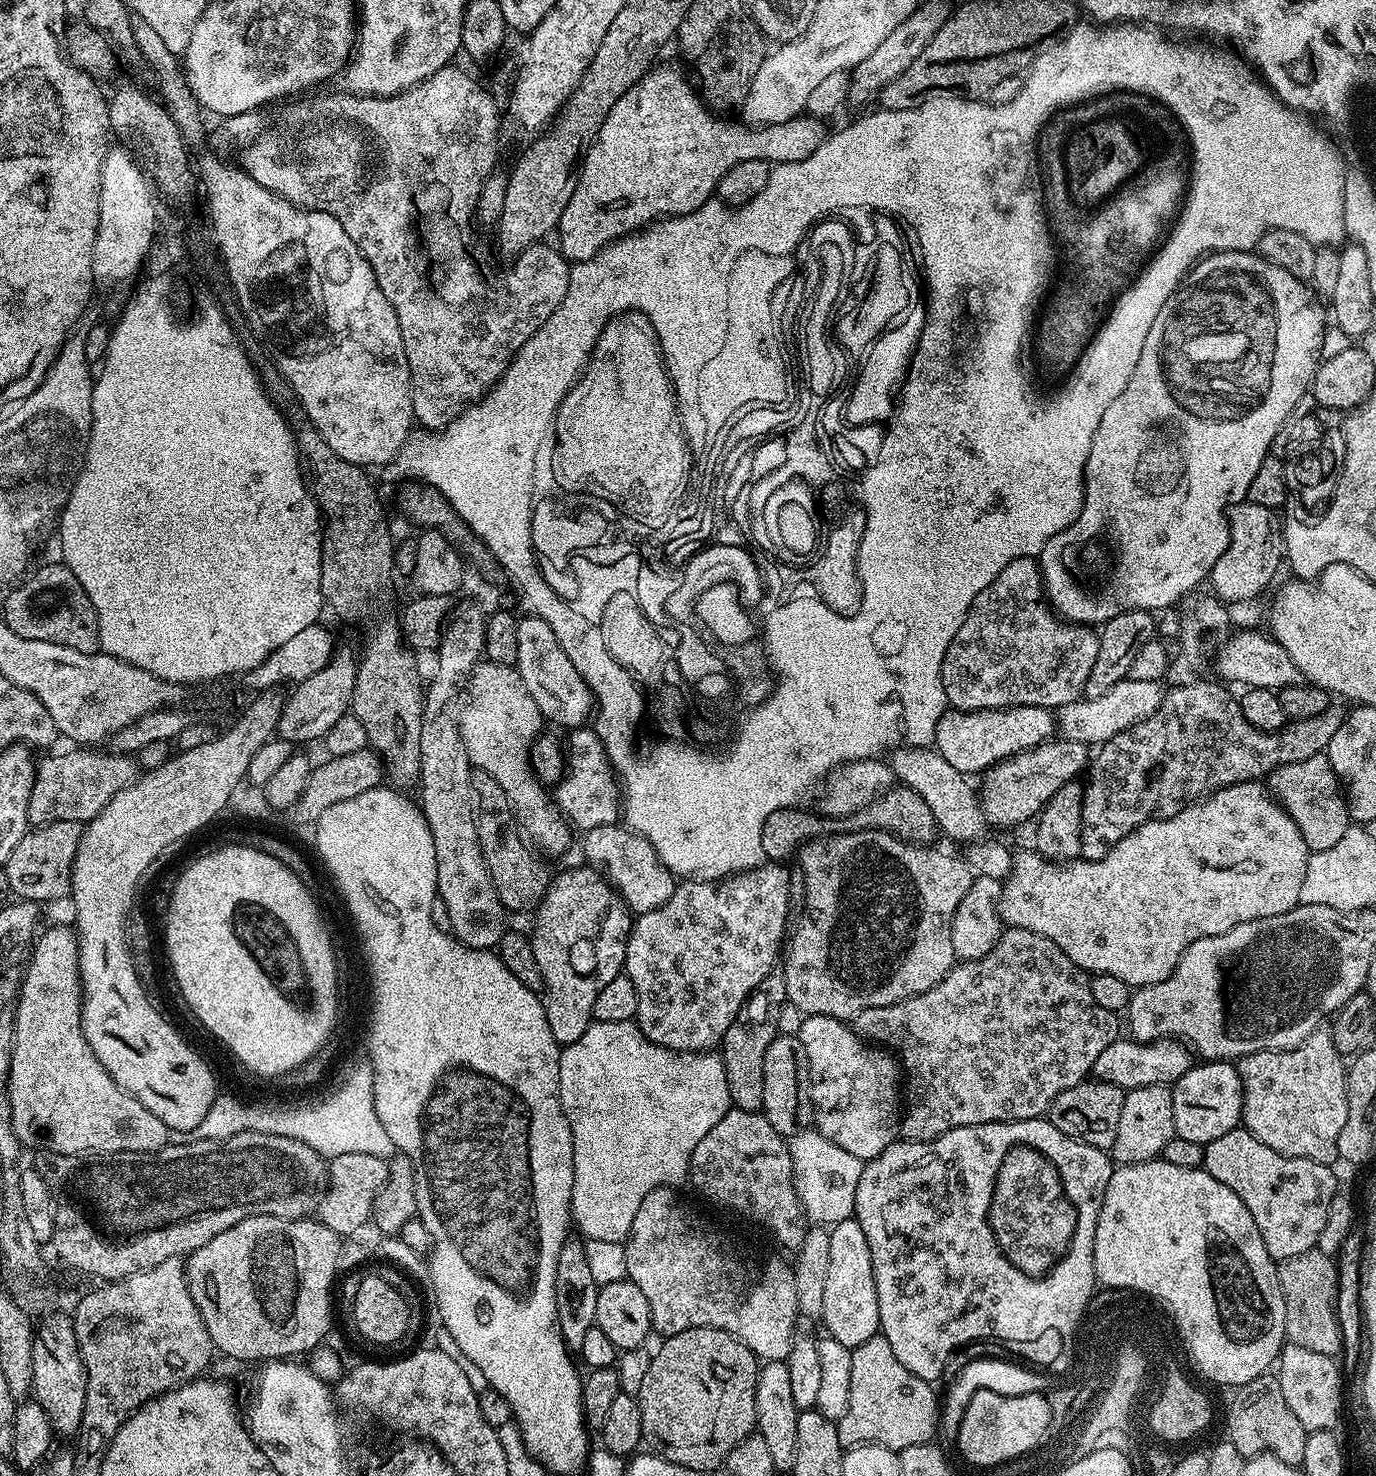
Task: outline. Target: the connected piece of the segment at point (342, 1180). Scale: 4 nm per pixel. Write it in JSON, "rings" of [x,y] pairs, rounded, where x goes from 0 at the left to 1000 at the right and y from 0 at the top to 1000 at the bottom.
{"rings":[[[246,782],[238,790],[238,804],[231,816],[231,826],[248,839],[255,838],[268,829],[273,810],[282,799],[282,788],[272,782]]]}

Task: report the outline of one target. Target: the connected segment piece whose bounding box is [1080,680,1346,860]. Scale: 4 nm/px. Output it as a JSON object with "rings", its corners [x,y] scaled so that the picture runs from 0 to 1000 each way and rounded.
{"rings":[[[869,461],[867,463],[858,463],[855,466],[849,466],[847,468],[844,476],[842,478],[842,481],[839,481],[839,484],[836,484],[836,486],[833,486],[830,489],[827,489],[824,492],[821,492],[818,495],[815,495],[815,497],[813,497],[810,500],[807,500],[801,505],[802,509],[802,516],[800,518],[794,517],[792,520],[794,523],[794,528],[797,531],[799,531],[797,534],[797,537],[791,536],[788,540],[788,545],[786,546],[786,576],[785,580],[789,583],[800,583],[802,580],[805,579],[805,577],[812,572],[815,568],[818,568],[818,565],[821,565],[827,560],[830,560],[836,556],[850,556],[853,551],[856,551],[859,548],[863,547],[869,543],[876,541],[881,537],[893,534],[895,531],[902,531],[906,528],[916,528],[924,525],[927,520],[935,519],[938,516],[949,516],[949,514],[955,514],[956,512],[964,510],[967,505],[967,500],[969,500],[972,492],[975,492],[978,484],[977,480],[966,478],[964,481],[961,481],[961,484],[956,484],[955,486],[949,486],[948,488],[940,488],[930,493],[928,496],[918,496],[916,493],[912,493],[908,489],[906,489],[906,484],[903,484],[900,474],[898,471],[895,472],[890,465],[886,463],[880,463],[878,461]]]}

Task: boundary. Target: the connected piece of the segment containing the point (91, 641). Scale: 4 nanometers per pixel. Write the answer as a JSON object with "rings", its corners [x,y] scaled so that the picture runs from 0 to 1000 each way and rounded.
{"rings":[[[46,381],[40,381],[31,383],[21,393],[15,392],[8,399],[9,401],[3,407],[1,421],[16,432],[39,435],[60,442],[70,441],[73,438],[71,416],[57,392],[54,392]]]}

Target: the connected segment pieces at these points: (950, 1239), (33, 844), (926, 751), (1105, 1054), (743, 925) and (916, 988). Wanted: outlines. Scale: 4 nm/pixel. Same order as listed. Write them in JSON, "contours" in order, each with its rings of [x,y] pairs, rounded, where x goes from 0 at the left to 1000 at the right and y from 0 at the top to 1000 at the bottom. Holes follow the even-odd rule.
{"contours":[[[[730,759],[727,762],[709,762],[708,763],[699,763],[690,766],[678,772],[658,772],[644,776],[641,782],[638,782],[635,785],[630,787],[626,793],[626,798],[624,798],[624,809],[621,809],[621,825],[624,831],[629,836],[629,844],[632,844],[632,855],[635,858],[635,874],[638,874],[638,893],[640,894],[640,902],[647,909],[653,923],[661,928],[661,931],[667,931],[667,934],[675,936],[680,936],[680,934],[689,927],[689,923],[692,921],[692,918],[697,915],[700,911],[703,911],[706,908],[718,908],[719,917],[727,920],[735,920],[736,922],[743,923],[744,926],[751,928],[758,927],[760,925],[774,925],[775,917],[777,915],[777,903],[782,897],[783,893],[788,892],[790,883],[795,877],[795,873],[798,868],[794,860],[795,855],[795,836],[797,835],[797,826],[801,817],[801,812],[804,809],[804,804],[807,801],[810,793],[810,787],[802,778],[796,778],[791,775],[786,774],[786,772],[778,772],[772,766],[769,766],[763,761],[757,761],[752,759]],[[738,776],[750,777],[753,780],[759,781],[766,791],[768,791],[771,797],[773,808],[776,810],[778,814],[782,818],[783,831],[781,833],[780,839],[777,841],[776,848],[773,849],[767,858],[762,860],[761,864],[746,864],[736,863],[737,864],[718,864],[718,841],[719,842],[719,834],[718,829],[718,817],[719,810],[719,801],[724,797],[725,792],[718,791],[718,780],[729,782]]],[[[46,556],[24,560],[7,576],[7,581],[1,586],[9,608],[15,610],[44,610],[52,604],[52,585],[57,579],[62,559],[57,556]]],[[[680,506],[649,507],[644,517],[648,520],[649,526],[656,533],[665,535],[670,541],[670,543],[676,546],[681,562],[685,566],[687,564],[692,568],[698,569],[701,573],[716,568],[717,556],[710,535],[706,535],[706,531],[703,529],[706,528],[701,524],[693,522],[693,519],[690,519],[690,516],[688,516],[688,514],[685,514],[685,511],[680,509]]],[[[812,703],[798,714],[798,720],[795,720],[793,728],[797,732],[803,732],[805,734],[811,734],[818,738],[827,736],[839,736],[839,734],[854,734],[862,725],[868,720],[868,713],[863,707],[853,705],[824,705]]],[[[556,584],[523,598],[498,596],[491,600],[489,607],[481,614],[461,621],[452,659],[461,665],[464,673],[461,692],[472,706],[488,713],[513,713],[525,705],[537,683],[568,650],[573,628],[573,591],[570,587],[567,584]]],[[[638,562],[597,566],[581,572],[580,582],[581,581],[581,588],[584,590],[584,616],[581,618],[578,629],[578,626],[575,629],[574,636],[568,648],[568,672],[571,678],[578,682],[584,688],[605,688],[614,692],[618,692],[620,688],[630,683],[647,682],[660,675],[666,675],[676,671],[680,667],[685,665],[685,663],[695,652],[693,641],[690,639],[690,630],[693,618],[696,617],[696,612],[706,600],[708,589],[700,579],[691,580],[680,574],[661,571],[651,565]]]]}

